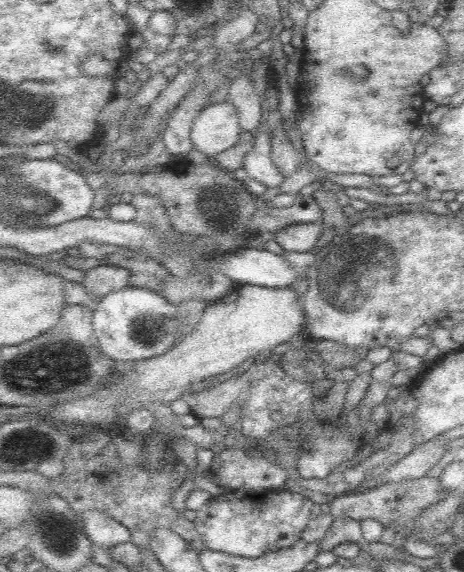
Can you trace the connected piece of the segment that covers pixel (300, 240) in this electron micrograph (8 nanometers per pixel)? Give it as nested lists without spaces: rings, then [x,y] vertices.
[[[321,220],[316,222],[294,224],[279,230],[275,240],[285,251],[308,252],[315,249],[315,244],[322,235],[325,226]]]

